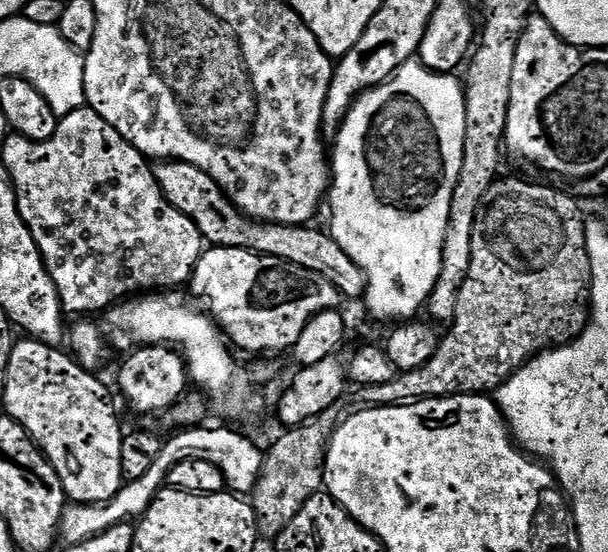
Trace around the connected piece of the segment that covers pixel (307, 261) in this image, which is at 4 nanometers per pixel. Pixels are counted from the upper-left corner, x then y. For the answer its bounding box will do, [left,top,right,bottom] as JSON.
[154,160,367,299]

